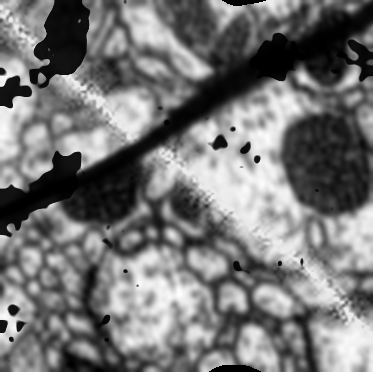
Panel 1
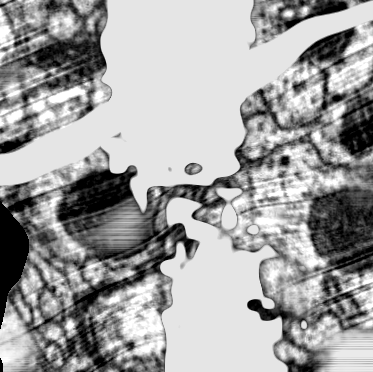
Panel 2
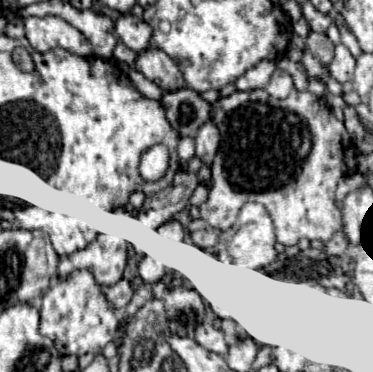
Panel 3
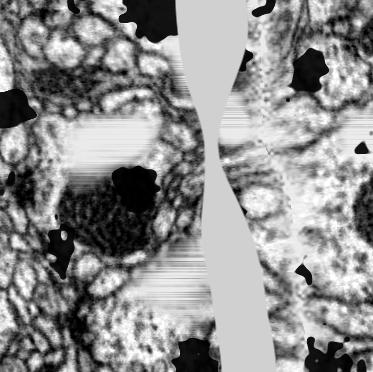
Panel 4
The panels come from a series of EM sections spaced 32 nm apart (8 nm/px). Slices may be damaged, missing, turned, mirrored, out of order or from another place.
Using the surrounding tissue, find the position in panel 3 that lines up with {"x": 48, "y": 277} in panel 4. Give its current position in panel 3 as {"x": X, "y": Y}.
{"x": 319, "y": 68}

